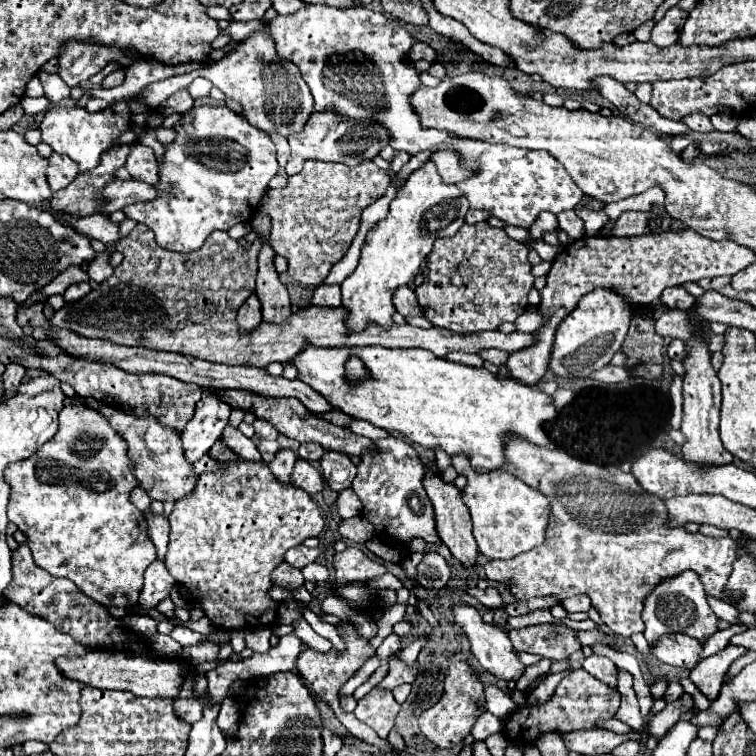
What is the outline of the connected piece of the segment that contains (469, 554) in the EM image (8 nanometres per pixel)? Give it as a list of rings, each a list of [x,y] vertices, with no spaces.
[[[432,467],[432,471],[426,473],[426,481],[424,481],[426,493],[434,505],[434,515],[436,515],[436,531],[440,541],[450,549],[452,557],[460,561],[460,565],[464,569],[472,569],[476,567],[476,557],[478,557],[478,549],[476,549],[476,541],[472,535],[472,525],[470,525],[470,513],[468,507],[462,503],[462,493],[460,489],[456,489],[456,485],[452,483],[442,483],[438,469]]]

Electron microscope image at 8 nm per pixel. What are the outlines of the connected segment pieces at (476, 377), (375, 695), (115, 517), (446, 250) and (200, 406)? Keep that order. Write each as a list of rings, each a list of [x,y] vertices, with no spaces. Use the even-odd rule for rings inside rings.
[[[306,347],[298,353],[292,363],[298,367],[298,379],[308,383],[320,395],[324,395],[334,407],[348,413],[350,417],[366,419],[376,427],[386,431],[402,433],[408,441],[422,445],[426,449],[440,449],[450,457],[464,453],[470,461],[472,469],[498,469],[506,463],[506,437],[514,433],[514,437],[522,437],[538,447],[556,447],[550,437],[544,433],[544,423],[558,415],[554,401],[548,393],[540,391],[536,385],[526,385],[516,379],[500,377],[490,373],[484,367],[468,367],[462,363],[450,363],[446,359],[434,357],[424,349],[386,349],[386,347],[338,347],[338,349],[322,349],[322,347]],[[350,355],[358,355],[366,369],[370,371],[370,379],[358,387],[348,387],[344,379],[344,363]]]
[[[372,689],[366,697],[362,697],[354,709],[354,715],[370,725],[382,739],[388,737],[394,719],[400,711],[400,705],[396,703],[396,699],[392,697],[392,691],[384,691],[384,689]]]
[[[66,399],[58,433],[30,459],[10,463],[4,471],[4,477],[12,487],[8,519],[28,537],[28,547],[32,549],[36,565],[54,577],[70,579],[90,599],[106,607],[134,607],[142,591],[142,575],[148,565],[156,561],[154,543],[150,535],[142,531],[142,511],[128,499],[130,489],[138,483],[128,467],[130,459],[126,457],[126,443],[108,425],[106,417],[78,399]]]
[[[488,223],[462,225],[454,237],[442,237],[434,243],[426,259],[426,279],[416,287],[418,303],[426,309],[424,317],[436,327],[454,333],[478,333],[498,329],[504,321],[516,321],[528,305],[528,291],[534,285],[530,273],[528,247],[510,239],[504,229],[490,227]],[[454,273],[458,281],[454,281]]]
[[[202,389],[202,399],[196,403],[194,417],[182,431],[182,443],[190,463],[208,453],[208,449],[222,437],[230,411],[230,405],[226,405],[214,389]]]

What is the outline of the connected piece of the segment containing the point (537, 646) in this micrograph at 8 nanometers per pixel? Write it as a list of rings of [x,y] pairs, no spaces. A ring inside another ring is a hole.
[[[542,623],[522,629],[512,629],[508,633],[516,651],[534,653],[552,661],[568,659],[572,653],[580,651],[578,631],[560,623]]]

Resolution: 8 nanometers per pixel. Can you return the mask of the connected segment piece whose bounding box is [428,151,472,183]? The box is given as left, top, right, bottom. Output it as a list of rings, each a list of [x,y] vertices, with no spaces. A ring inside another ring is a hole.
[[[436,151],[428,157],[428,161],[434,161],[444,183],[456,183],[456,181],[462,181],[472,175],[470,171],[466,171],[462,167],[462,163],[458,161],[458,155],[452,151]]]

